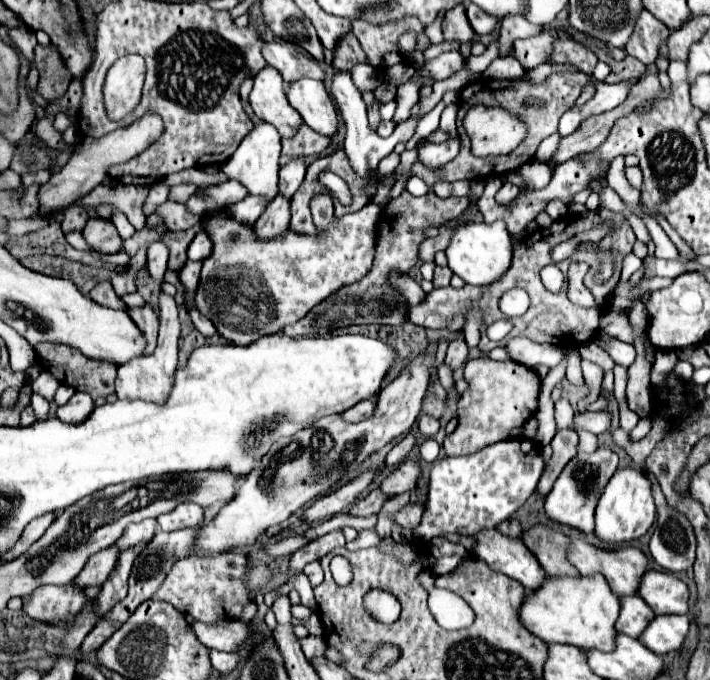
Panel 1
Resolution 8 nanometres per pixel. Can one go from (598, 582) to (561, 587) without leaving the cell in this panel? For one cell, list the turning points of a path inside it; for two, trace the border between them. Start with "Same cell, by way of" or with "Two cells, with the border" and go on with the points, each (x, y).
Same cell, by way of (579, 588)

